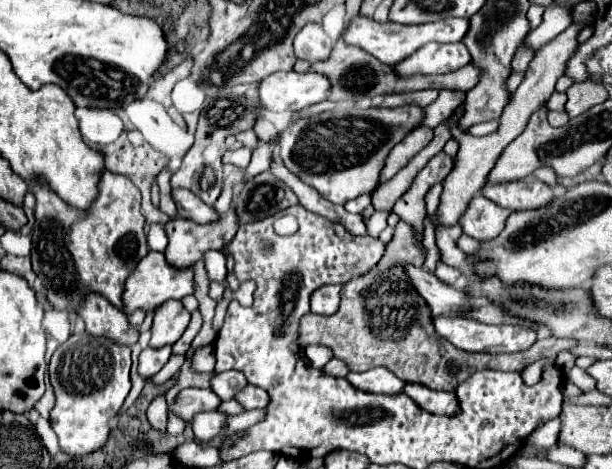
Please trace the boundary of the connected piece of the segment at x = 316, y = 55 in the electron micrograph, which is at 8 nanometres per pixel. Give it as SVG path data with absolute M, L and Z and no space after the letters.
M309 22L295 36L295 56L299 60L309 60L309 62L325 60L331 54L331 48L333 40L327 36L321 24Z

